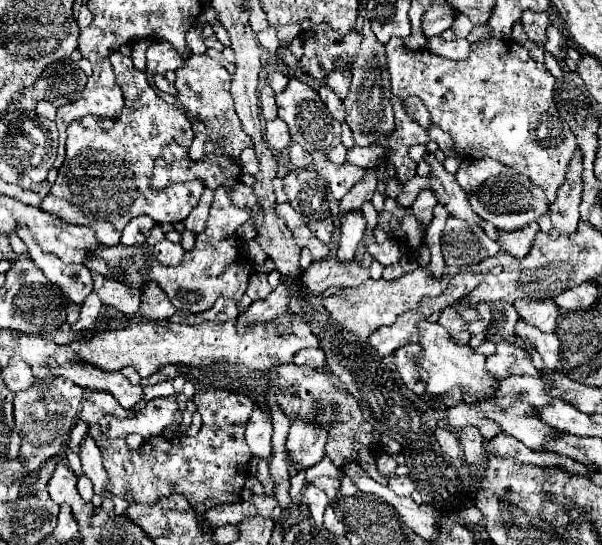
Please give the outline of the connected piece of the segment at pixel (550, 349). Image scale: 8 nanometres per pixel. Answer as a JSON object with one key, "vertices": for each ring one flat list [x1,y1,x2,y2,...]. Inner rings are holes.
{"vertices":[[518,321,516,335,534,343,536,351,542,355,542,361,548,369,556,369,560,363,560,339,554,333,542,333,536,327,530,327,526,321]]}

